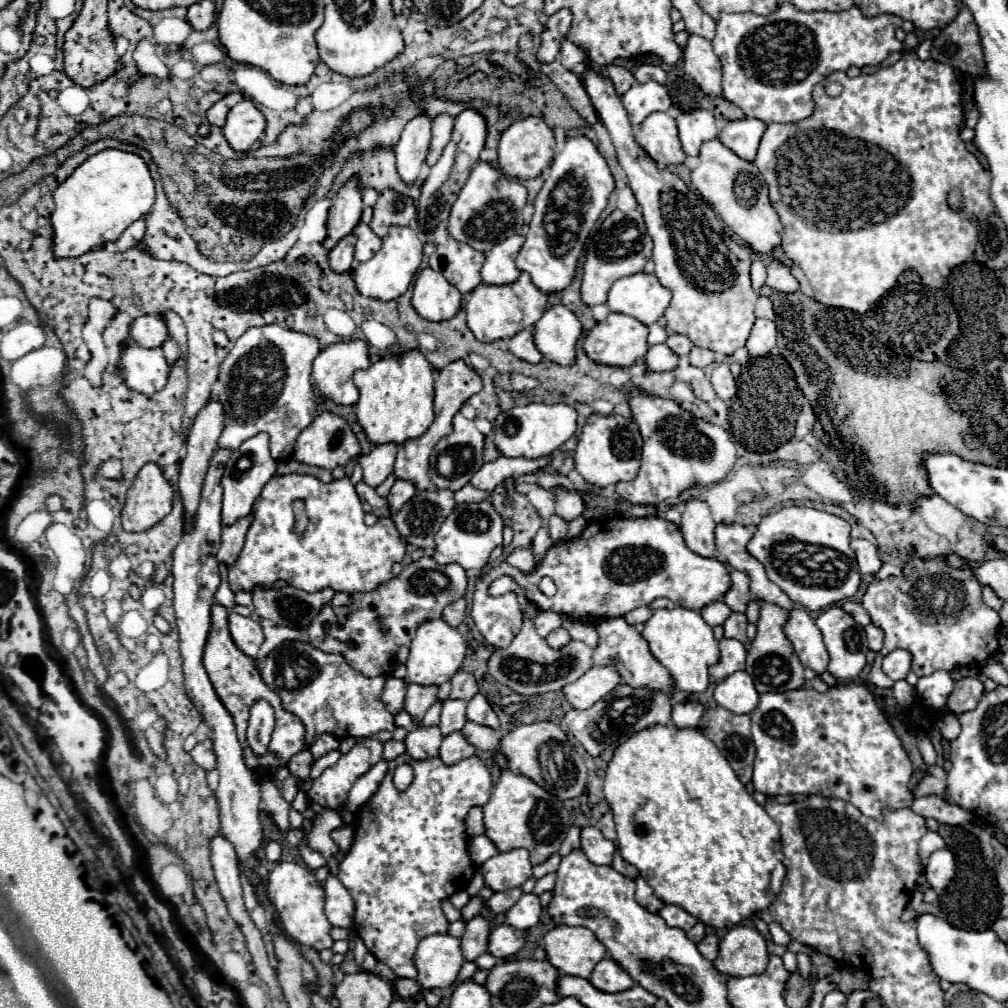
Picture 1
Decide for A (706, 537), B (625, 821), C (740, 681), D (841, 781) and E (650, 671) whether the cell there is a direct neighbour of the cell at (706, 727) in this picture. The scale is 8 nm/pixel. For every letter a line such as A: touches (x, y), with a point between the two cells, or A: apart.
A: apart
B: touches (722, 754)
C: touches (732, 711)
D: touches (754, 747)
E: apart

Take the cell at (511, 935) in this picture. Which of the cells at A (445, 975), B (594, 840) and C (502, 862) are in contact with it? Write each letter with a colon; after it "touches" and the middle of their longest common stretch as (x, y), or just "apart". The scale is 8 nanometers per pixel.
A: apart
B: apart
C: apart

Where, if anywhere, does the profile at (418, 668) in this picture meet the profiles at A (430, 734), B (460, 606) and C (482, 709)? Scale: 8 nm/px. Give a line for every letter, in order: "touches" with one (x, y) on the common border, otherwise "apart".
A: apart
B: touches (448, 622)
C: apart

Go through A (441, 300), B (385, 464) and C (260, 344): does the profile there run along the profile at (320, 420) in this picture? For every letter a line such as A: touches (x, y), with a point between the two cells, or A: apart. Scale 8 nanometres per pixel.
A: apart
B: touches (352, 458)
C: touches (300, 431)

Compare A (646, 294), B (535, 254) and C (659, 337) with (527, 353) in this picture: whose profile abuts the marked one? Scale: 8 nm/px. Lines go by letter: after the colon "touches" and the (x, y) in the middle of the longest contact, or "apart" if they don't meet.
A: apart
B: apart
C: apart

